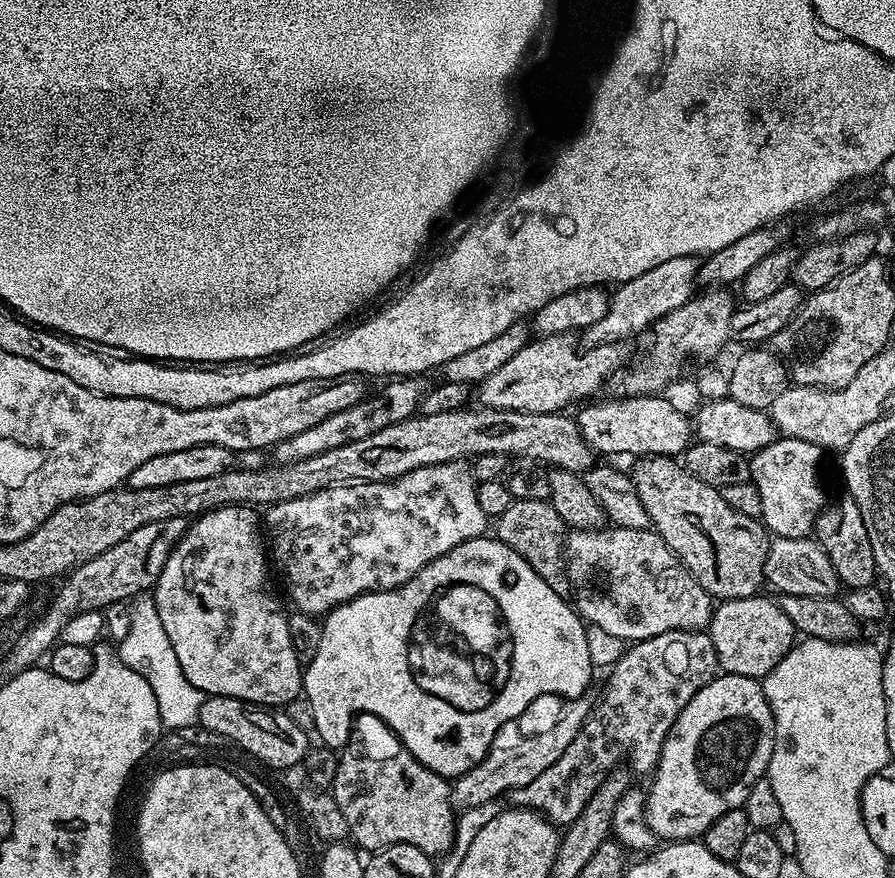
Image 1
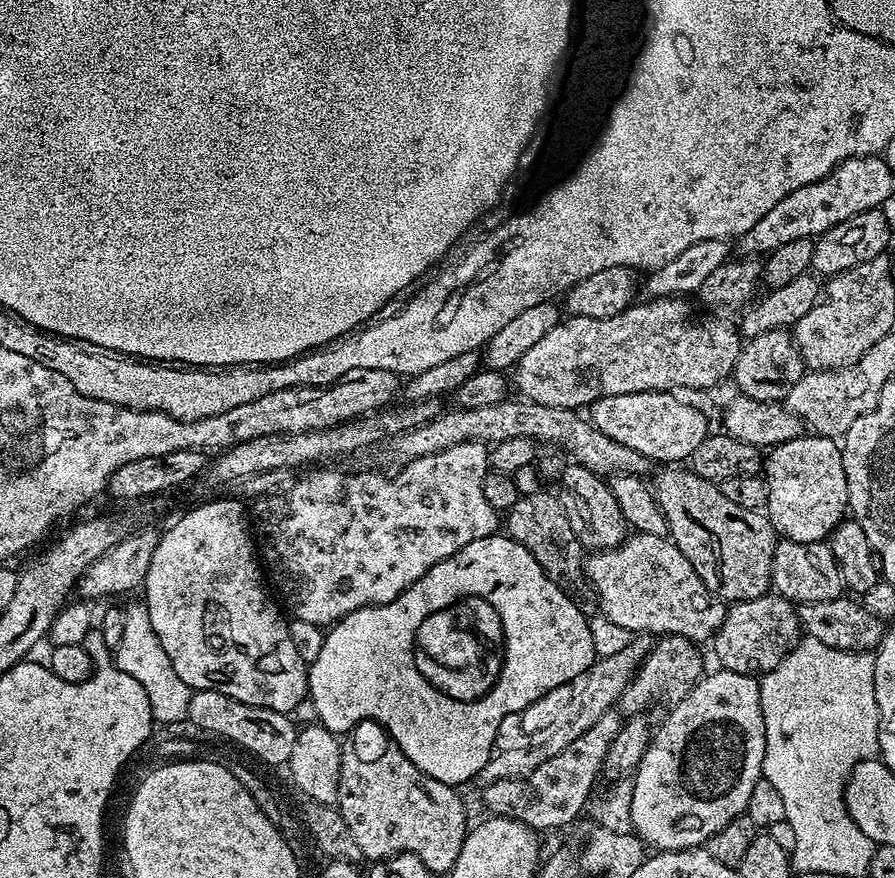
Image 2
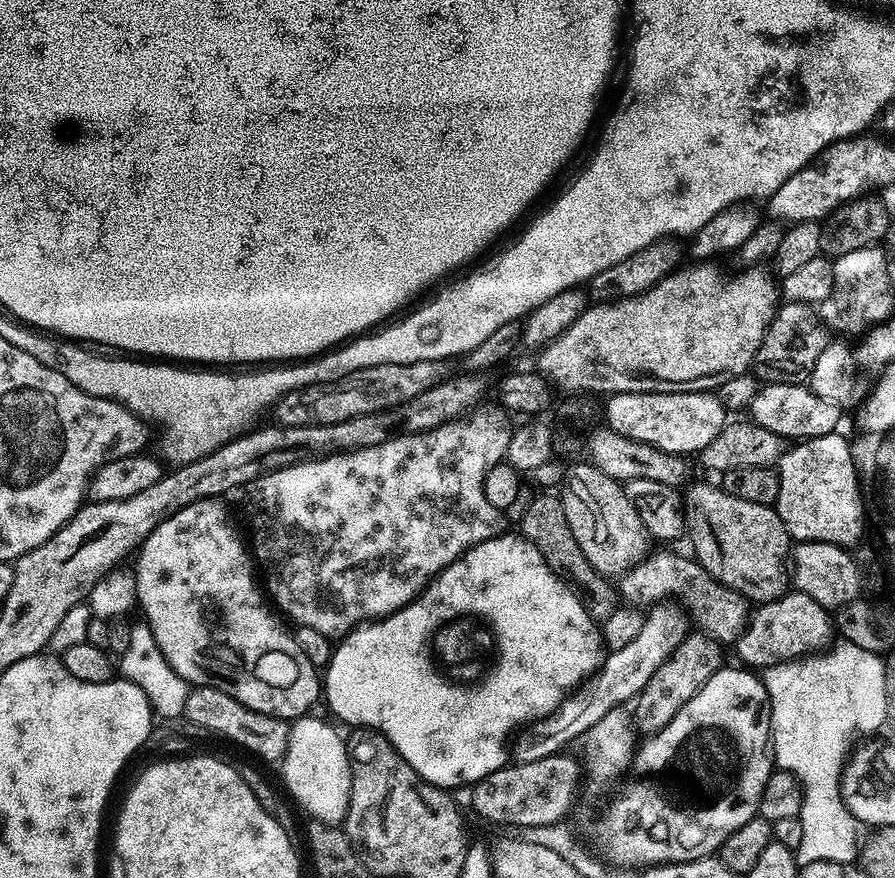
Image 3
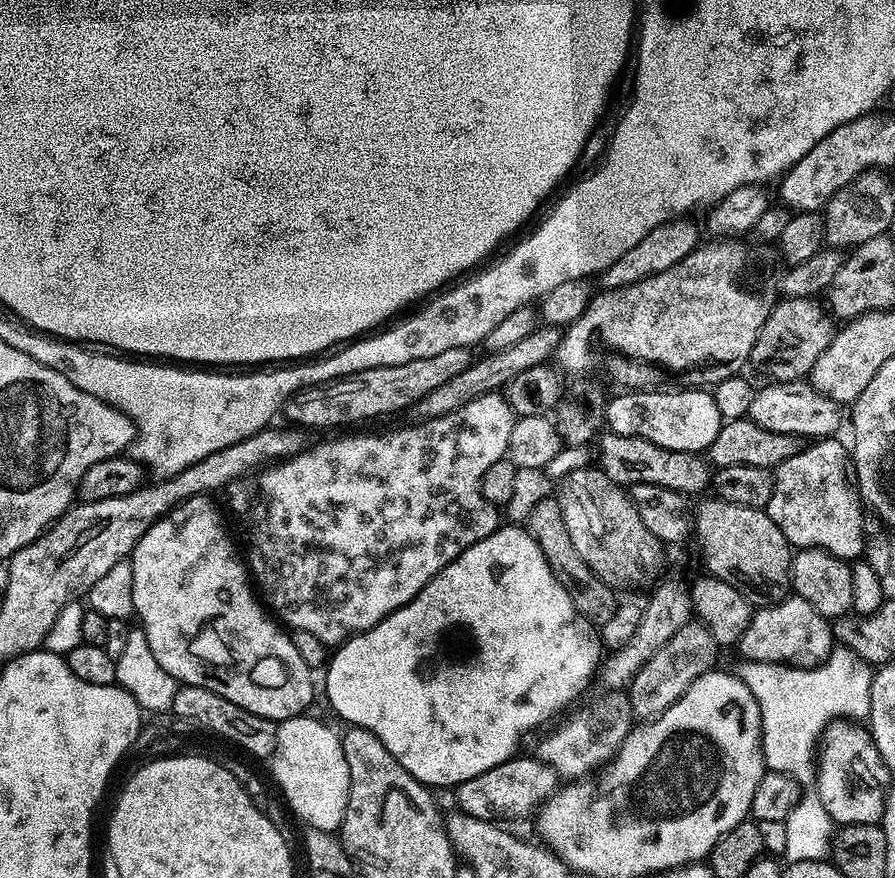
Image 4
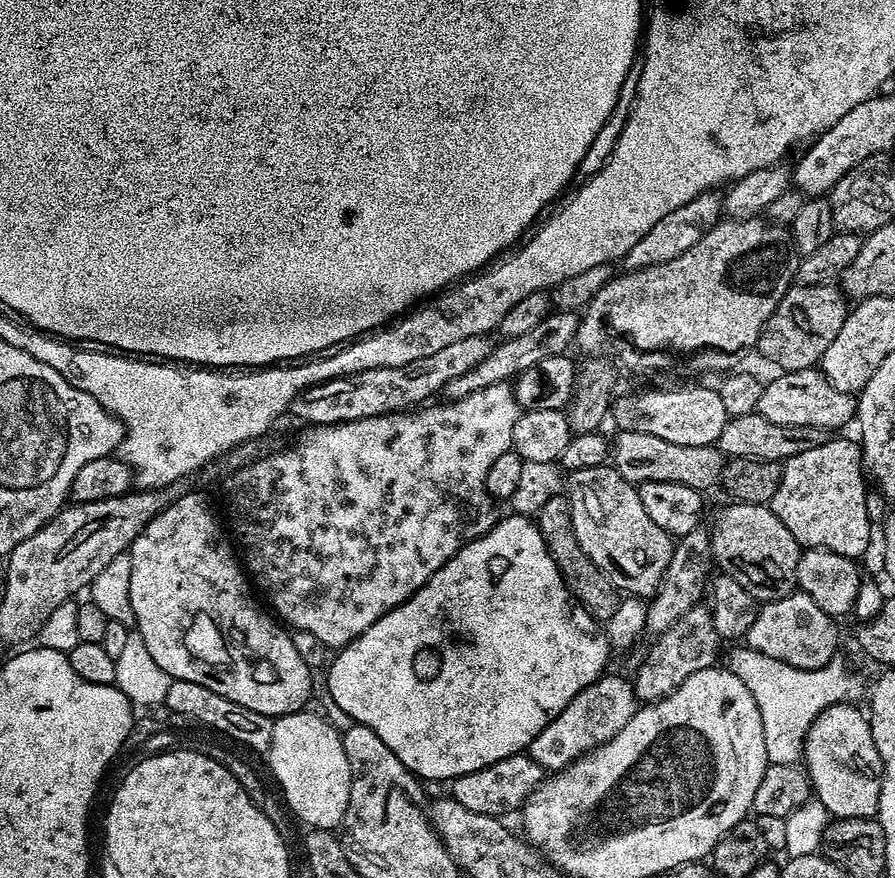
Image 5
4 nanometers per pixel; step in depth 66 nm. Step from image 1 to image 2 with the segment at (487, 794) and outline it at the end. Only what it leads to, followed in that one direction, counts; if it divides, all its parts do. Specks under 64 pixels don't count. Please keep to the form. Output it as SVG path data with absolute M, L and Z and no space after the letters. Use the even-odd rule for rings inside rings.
M640 634L630 642L630 646L626 646L626 650L597 659L591 669L583 672L571 685L572 697L557 710L556 717L549 724L542 725L525 744L493 754L486 766L482 766L475 783L483 786L504 778L522 778L530 774L530 770L538 770L542 762L550 762L554 754L562 754L562 750L571 748L575 740L582 738L582 734L586 734L586 730L590 730L590 726L602 718L602 714L613 711L619 705L620 695L628 689L628 684L636 676L640 663L647 658L653 643L651 635Z

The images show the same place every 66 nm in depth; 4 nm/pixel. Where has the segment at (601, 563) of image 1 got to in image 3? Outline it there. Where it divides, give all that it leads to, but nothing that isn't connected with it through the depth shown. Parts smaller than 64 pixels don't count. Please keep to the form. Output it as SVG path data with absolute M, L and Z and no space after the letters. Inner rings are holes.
M649 551L644 559L632 565L619 577L618 592L623 603L636 610L648 610L660 606L669 596L686 613L687 619L711 640L735 641L750 619L750 604L744 597L715 580L709 572L697 564L691 555L679 556L676 552Z

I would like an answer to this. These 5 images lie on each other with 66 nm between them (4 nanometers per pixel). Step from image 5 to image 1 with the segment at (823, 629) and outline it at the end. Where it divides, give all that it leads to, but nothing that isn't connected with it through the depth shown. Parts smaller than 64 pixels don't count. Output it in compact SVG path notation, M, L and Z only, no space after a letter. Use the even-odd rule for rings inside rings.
M764 594L719 601L715 605L712 621L709 622L706 631L714 642L717 665L729 676L771 677L774 666L778 666L782 658L788 656L789 650L798 640L796 628L790 622L790 618L786 618L786 610L782 610L775 599L767 600Z

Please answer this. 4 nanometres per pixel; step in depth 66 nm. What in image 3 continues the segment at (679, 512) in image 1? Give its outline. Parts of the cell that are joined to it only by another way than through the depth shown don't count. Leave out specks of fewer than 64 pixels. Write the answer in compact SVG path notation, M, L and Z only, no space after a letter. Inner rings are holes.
M689 483L682 492L682 509L686 540L692 543L691 555L709 574L720 583L753 605L769 604L783 596L790 584L786 561L790 556L790 537L775 507L758 502L742 502L734 494L726 494L723 487L712 484Z

